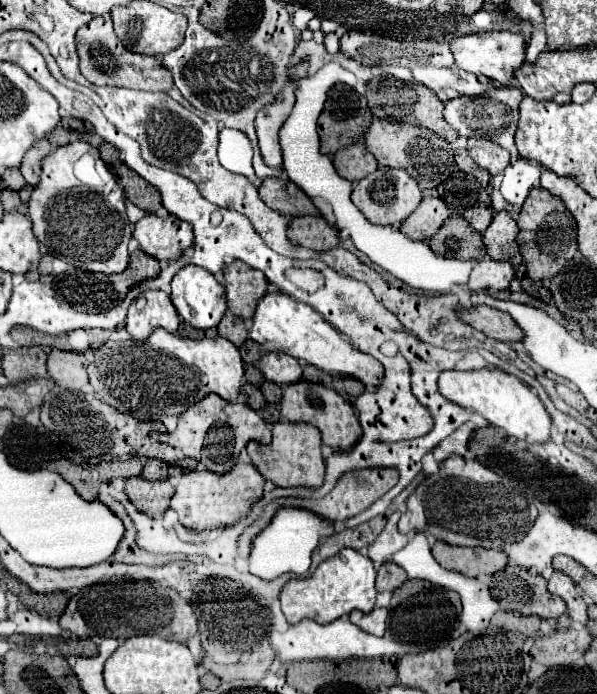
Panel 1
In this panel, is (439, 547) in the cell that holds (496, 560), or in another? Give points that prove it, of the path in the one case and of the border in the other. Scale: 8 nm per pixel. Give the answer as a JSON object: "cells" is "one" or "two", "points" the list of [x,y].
{"cells":"one","points":[[467,560]]}

